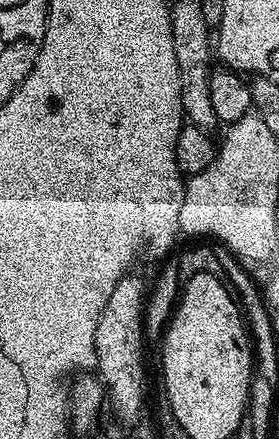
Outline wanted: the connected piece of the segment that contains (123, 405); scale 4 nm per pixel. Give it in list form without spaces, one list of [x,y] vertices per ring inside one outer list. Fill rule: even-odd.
[[[128,273],[116,281],[100,321],[96,321],[97,374],[108,388],[108,399],[114,411],[126,423],[134,423],[146,399],[146,363],[142,360],[143,312],[147,301],[148,283],[135,273]]]

